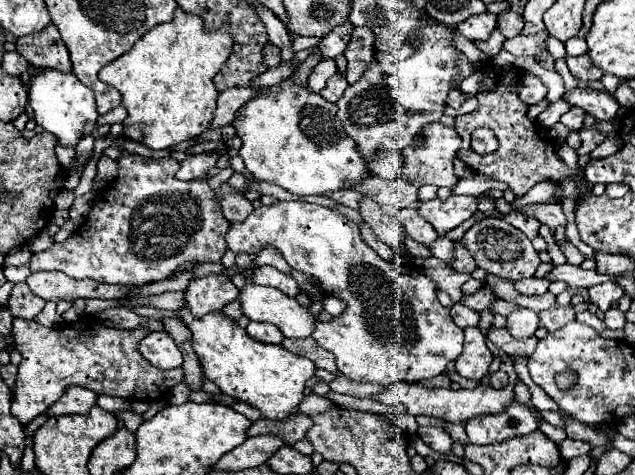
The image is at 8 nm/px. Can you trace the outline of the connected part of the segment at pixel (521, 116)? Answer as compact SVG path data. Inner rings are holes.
M493 62L483 64L481 72L483 72L483 80L481 80L479 92L475 94L475 98L479 100L479 108L469 112L469 114L463 114L463 116L455 118L455 132L463 140L461 148L457 150L457 158L461 158L471 170L505 182L513 190L515 198L525 196L537 182L551 180L551 182L561 186L561 182L565 178L571 178L577 186L575 202L585 198L589 194L591 186L585 180L583 170L581 168L579 170L569 170L569 166L559 158L559 154L553 146L553 140L547 136L547 130L541 128L535 120L531 120L527 116L529 106L519 100L519 92L517 92L517 82L519 82L521 72L517 68L495 66ZM479 126L487 126L495 132L495 136L499 140L499 150L495 154L481 156L481 154L471 150L471 144L469 144L471 142L471 132Z

